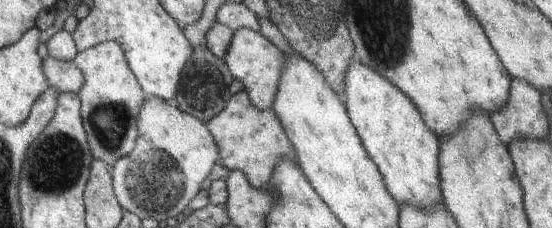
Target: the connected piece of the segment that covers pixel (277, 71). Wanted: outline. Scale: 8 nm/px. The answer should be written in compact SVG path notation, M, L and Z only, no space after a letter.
M240 28L234 33L230 48L224 56L230 73L239 80L251 96L252 105L258 109L269 110L274 108L276 96L279 94L281 80L286 71L287 58L261 32L254 32L250 28Z

